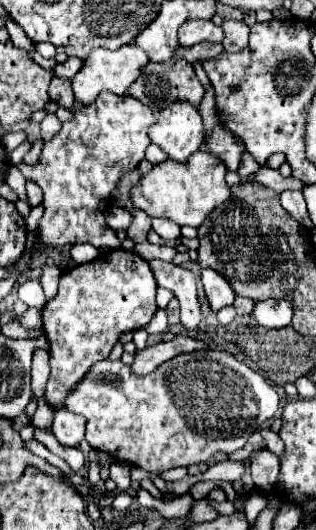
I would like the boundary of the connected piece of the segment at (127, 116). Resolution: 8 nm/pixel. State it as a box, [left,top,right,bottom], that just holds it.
[18,91,154,249]

